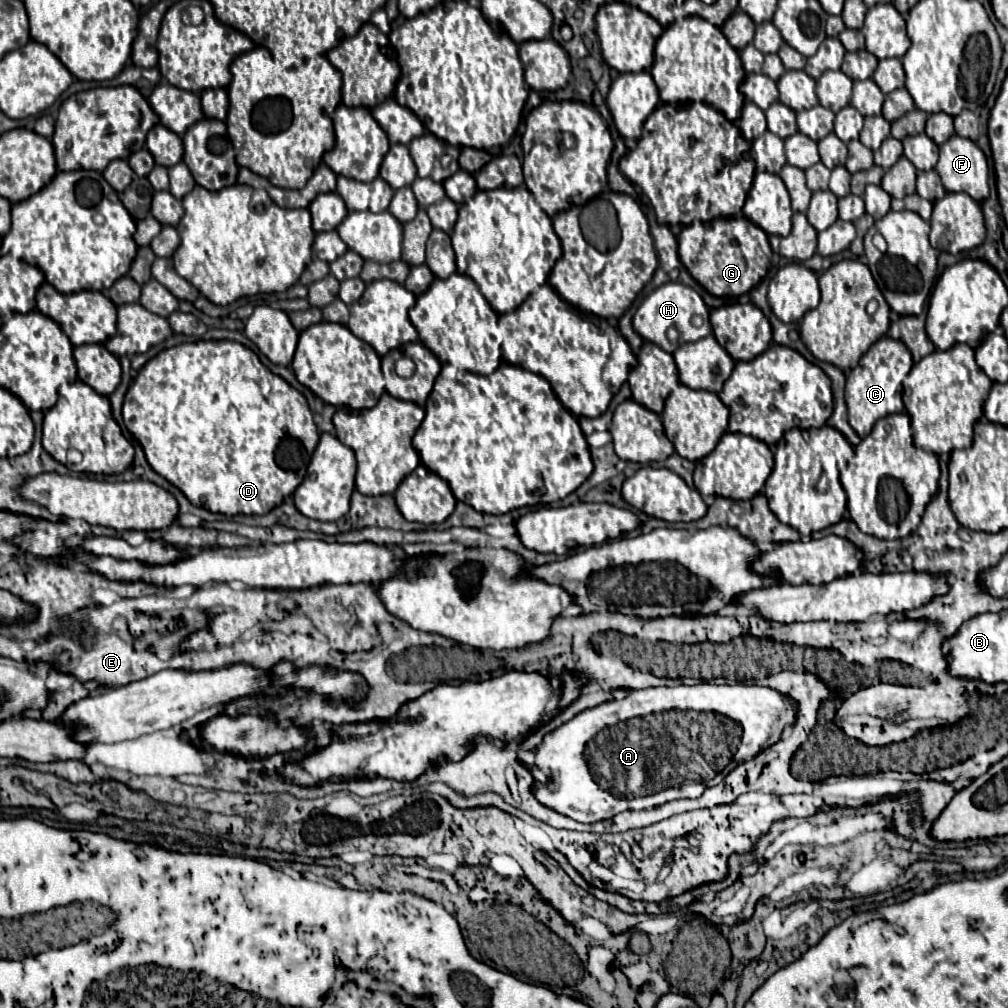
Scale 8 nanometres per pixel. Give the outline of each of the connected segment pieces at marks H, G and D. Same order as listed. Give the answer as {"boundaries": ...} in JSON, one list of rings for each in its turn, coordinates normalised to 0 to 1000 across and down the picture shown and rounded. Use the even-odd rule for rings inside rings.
{"boundaries":[[[[660,281],[656,285],[652,285],[632,307],[632,311],[628,314],[628,326],[632,332],[654,342],[662,350],[668,350],[680,338],[691,338],[695,334],[705,332],[703,309],[701,309],[697,297],[693,295],[693,291],[689,287],[686,287],[678,281]],[[688,313],[693,313],[697,316],[695,324],[689,324],[686,320]]],[[[739,215],[682,223],[674,233],[674,253],[686,275],[709,295],[733,295],[741,291],[761,273],[765,263],[761,231]]],[[[199,336],[191,340],[180,340],[170,346],[160,348],[156,354],[146,358],[144,364],[138,368],[136,376],[130,380],[128,388],[124,390],[122,420],[126,428],[140,439],[152,467],[156,467],[170,481],[180,485],[182,491],[191,501],[199,501],[211,509],[221,509],[221,511],[265,511],[271,503],[279,501],[281,495],[291,491],[291,487],[301,477],[305,469],[305,461],[309,459],[309,451],[316,438],[316,428],[303,394],[295,386],[291,386],[283,376],[279,376],[277,372],[271,372],[249,346],[233,338],[201,338]]]]}

